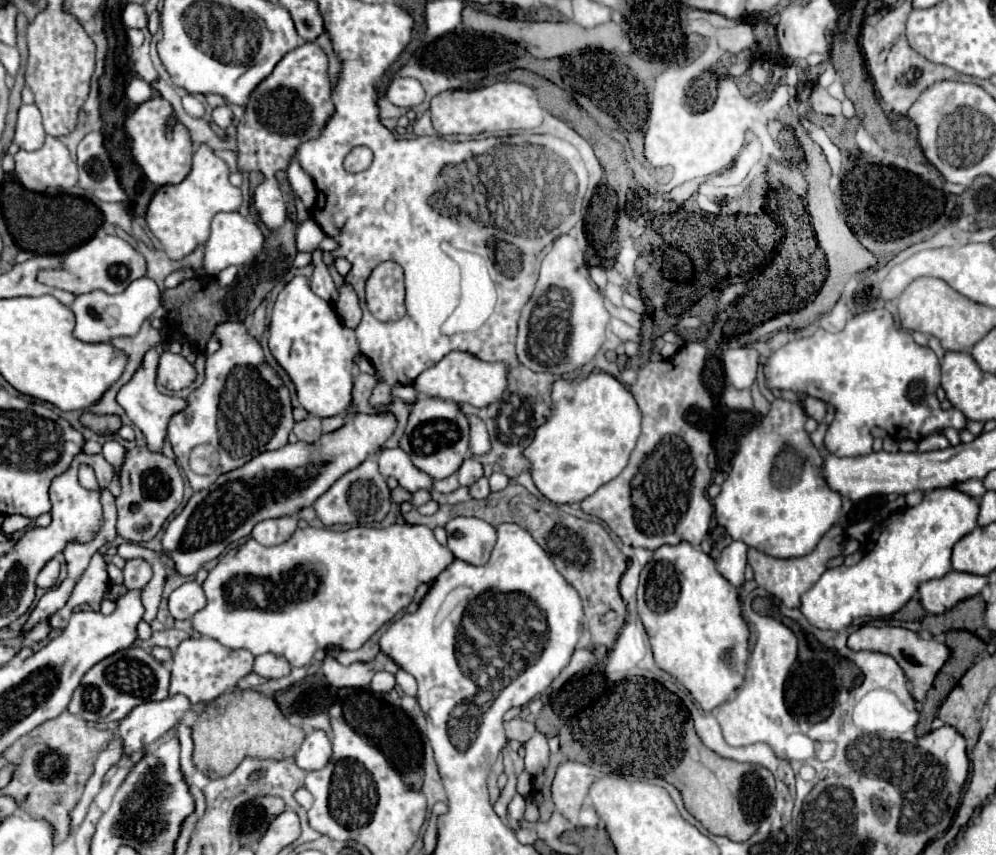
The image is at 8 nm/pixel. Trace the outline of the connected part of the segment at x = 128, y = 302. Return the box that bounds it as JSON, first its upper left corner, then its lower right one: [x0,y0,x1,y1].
[71,276,159,342]

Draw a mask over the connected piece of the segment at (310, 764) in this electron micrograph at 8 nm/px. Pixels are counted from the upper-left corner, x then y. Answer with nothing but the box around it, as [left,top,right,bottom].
[295,730,331,772]

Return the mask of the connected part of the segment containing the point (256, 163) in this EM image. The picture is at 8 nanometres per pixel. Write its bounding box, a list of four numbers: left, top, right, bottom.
[237,42,335,180]

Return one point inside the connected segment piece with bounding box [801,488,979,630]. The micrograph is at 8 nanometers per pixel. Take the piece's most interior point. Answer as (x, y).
(913, 546)

